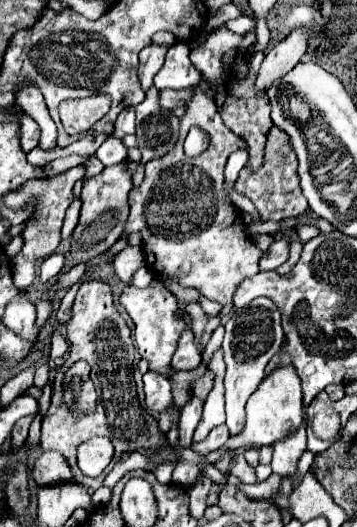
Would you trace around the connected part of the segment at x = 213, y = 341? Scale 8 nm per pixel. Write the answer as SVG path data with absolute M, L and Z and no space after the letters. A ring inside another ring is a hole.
M219 325L218 328L214 330L213 334L211 334L211 338L209 338L209 342L207 342L207 348L205 348L205 352L203 352L203 364L205 364L205 366L209 366L211 356L221 348L223 336L224 326Z

